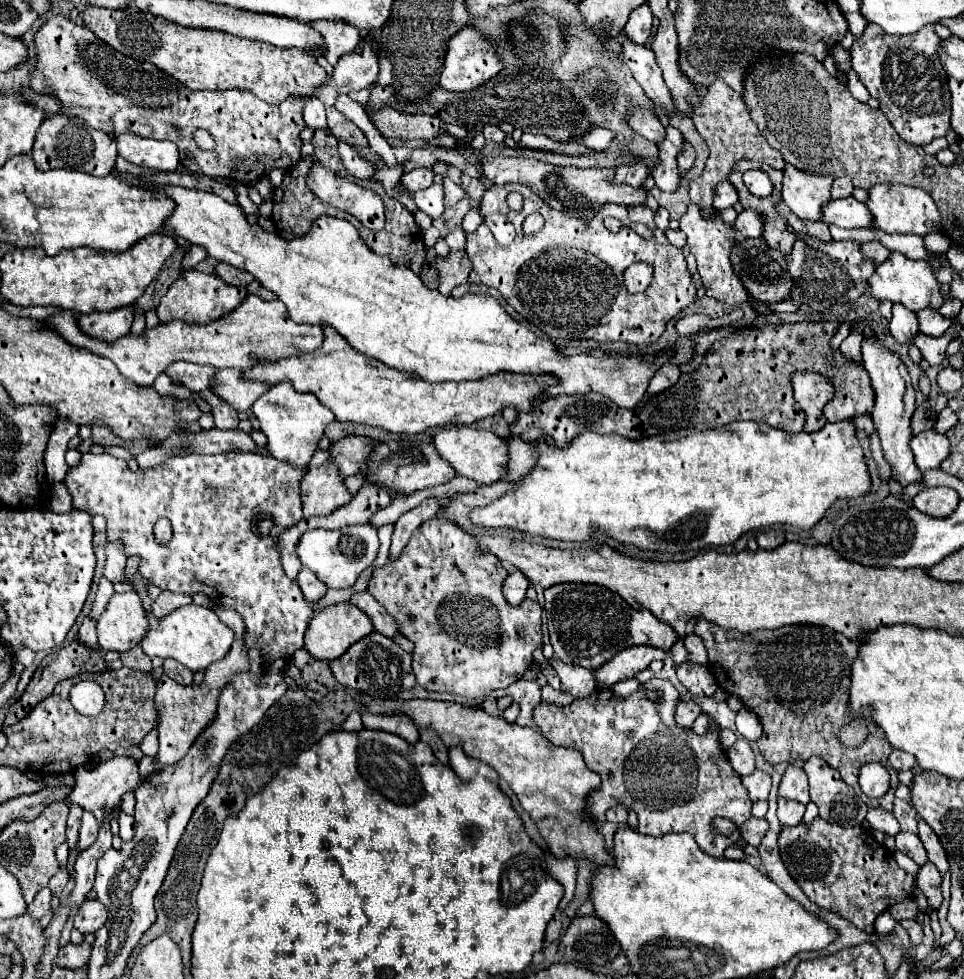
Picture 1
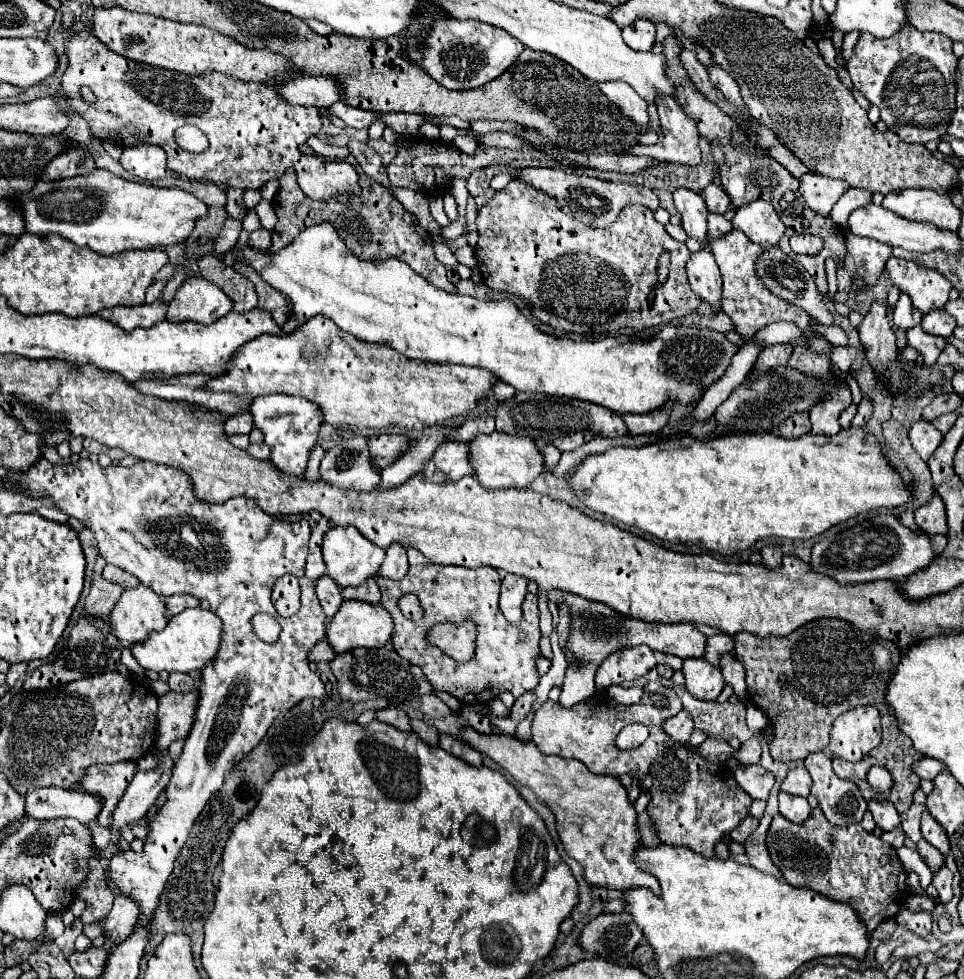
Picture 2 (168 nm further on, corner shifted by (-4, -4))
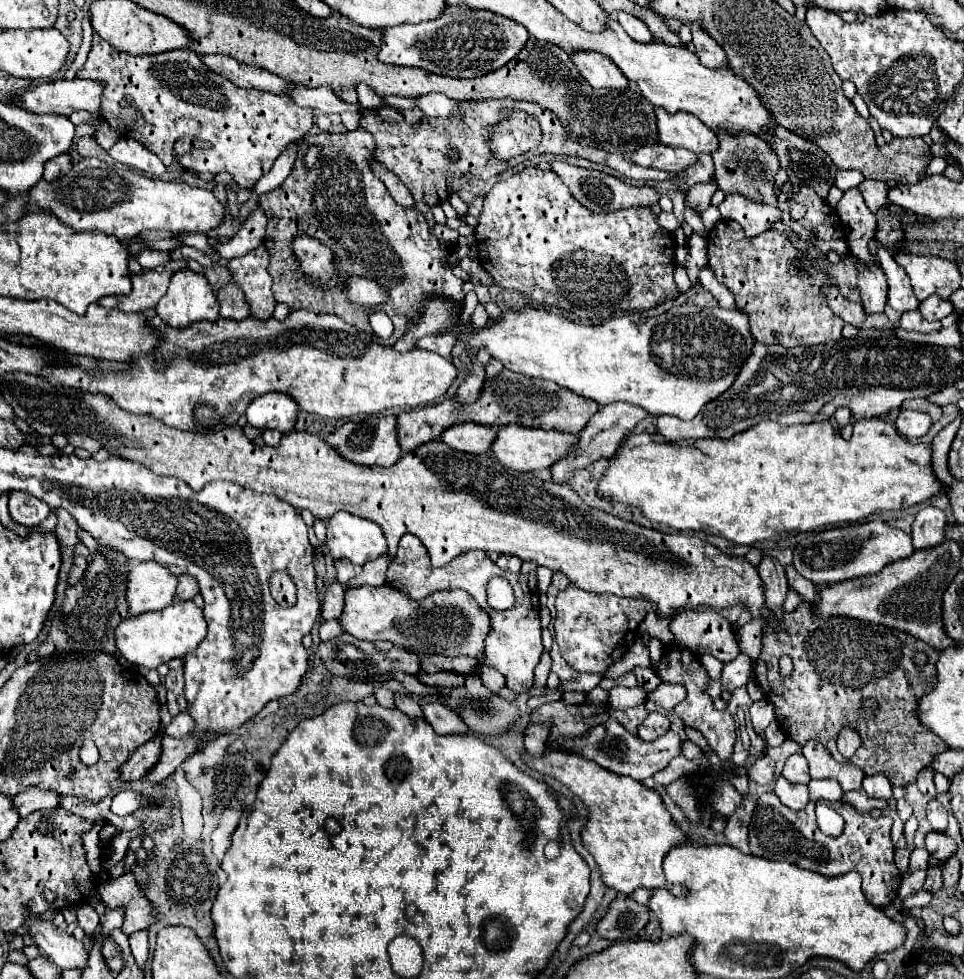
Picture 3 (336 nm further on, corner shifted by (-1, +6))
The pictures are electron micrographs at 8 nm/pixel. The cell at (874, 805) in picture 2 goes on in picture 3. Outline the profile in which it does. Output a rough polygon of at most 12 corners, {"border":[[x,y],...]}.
{"border":[[883,774],[863,778],[869,798],[889,802],[891,784]]}

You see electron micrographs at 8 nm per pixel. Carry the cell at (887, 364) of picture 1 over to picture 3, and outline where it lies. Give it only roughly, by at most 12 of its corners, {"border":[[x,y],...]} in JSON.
{"border":[[859,266],[865,314],[883,314],[887,278],[881,268]]}

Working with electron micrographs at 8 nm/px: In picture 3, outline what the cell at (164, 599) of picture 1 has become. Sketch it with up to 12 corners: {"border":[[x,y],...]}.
{"border":[[189,574],[179,576],[177,598],[193,600],[199,594],[195,578]]}

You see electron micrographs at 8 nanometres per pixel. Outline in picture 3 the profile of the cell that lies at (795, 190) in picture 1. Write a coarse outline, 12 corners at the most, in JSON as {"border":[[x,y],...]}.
{"border":[[839,170],[835,186],[849,190],[865,178],[857,170]]}

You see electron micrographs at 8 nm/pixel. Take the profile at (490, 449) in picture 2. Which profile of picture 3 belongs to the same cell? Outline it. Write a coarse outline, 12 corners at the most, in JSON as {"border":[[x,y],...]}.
{"border":[[503,426],[495,462],[519,472],[555,464],[577,434]]}

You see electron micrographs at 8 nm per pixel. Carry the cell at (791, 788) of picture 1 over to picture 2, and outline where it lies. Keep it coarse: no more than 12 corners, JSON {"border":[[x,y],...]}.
{"border":[[804,766],[788,770],[782,790],[808,796],[812,778]]}

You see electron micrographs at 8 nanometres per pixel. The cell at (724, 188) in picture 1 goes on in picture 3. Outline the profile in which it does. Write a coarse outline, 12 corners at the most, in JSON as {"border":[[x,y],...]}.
{"border":[[699,182],[687,190],[687,202],[705,210],[715,194],[715,182]]}

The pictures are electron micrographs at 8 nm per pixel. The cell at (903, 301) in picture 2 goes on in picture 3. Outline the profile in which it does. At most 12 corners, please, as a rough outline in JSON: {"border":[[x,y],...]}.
{"border":[[887,248],[877,258],[897,312],[917,310],[911,280]]}

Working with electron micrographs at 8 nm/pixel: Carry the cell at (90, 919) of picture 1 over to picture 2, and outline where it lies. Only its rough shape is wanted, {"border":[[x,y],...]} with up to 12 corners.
{"border":[[116,896],[114,908],[98,924],[84,925],[90,940],[108,932],[126,940],[138,914],[128,896]]}

